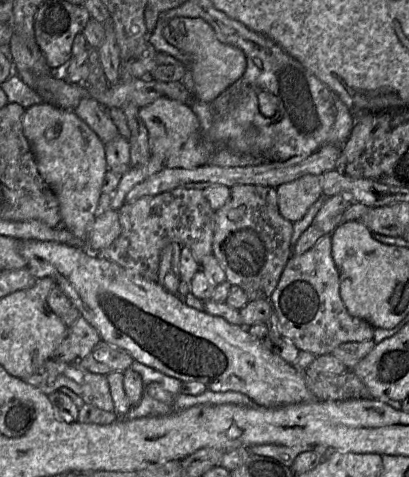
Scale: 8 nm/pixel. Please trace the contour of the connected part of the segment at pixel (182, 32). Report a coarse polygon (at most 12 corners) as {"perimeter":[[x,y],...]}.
{"perimeter":[[172,18],[190,57],[195,100],[213,103],[245,73],[245,54],[202,18]]}

